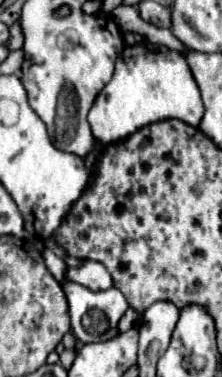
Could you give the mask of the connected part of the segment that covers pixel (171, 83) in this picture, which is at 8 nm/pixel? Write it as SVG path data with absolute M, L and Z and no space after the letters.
M138 43L124 47L122 55L116 61L112 79L98 93L90 113L88 123L92 135L102 143L120 141L140 127L164 119L180 119L192 127L200 123L204 115L204 105L200 99L200 89L192 79L192 71L182 53L172 51L164 45Z

